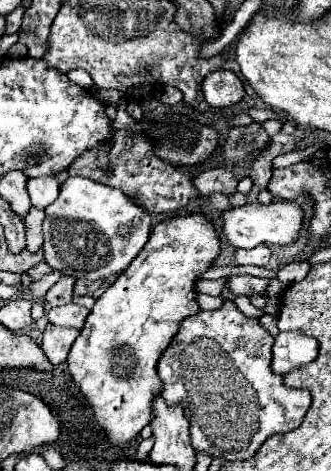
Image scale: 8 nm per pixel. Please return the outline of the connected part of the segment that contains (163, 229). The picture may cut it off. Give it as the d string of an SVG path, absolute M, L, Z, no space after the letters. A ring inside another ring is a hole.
M202 214L164 220L152 228L142 254L134 258L90 310L66 362L110 446L128 446L150 422L150 402L162 390L156 362L176 334L178 324L198 312L194 282L218 252L220 240Z

